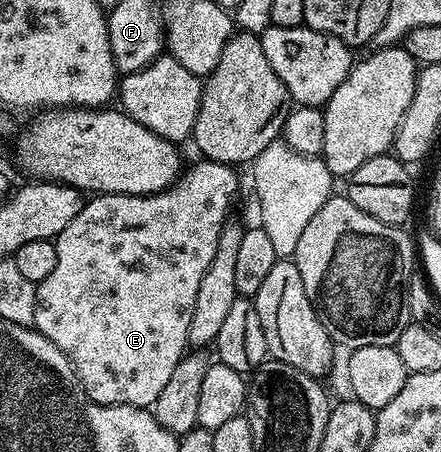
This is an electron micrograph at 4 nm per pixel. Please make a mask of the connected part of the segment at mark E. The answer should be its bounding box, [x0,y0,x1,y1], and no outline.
[33,158,239,408]

